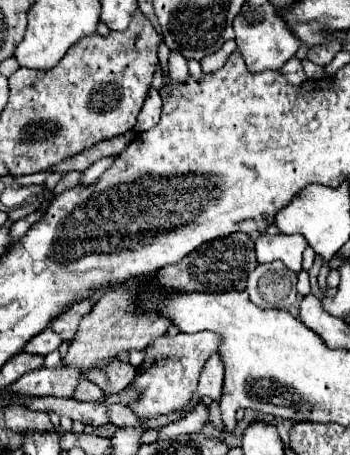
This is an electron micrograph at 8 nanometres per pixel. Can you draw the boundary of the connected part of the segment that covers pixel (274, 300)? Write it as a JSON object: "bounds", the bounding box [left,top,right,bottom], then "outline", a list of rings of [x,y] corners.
{"bounds":[248,261,296,309],"outline":[[[282,261],[262,263],[248,275],[250,301],[262,309],[288,309],[296,301],[296,273]]]}

